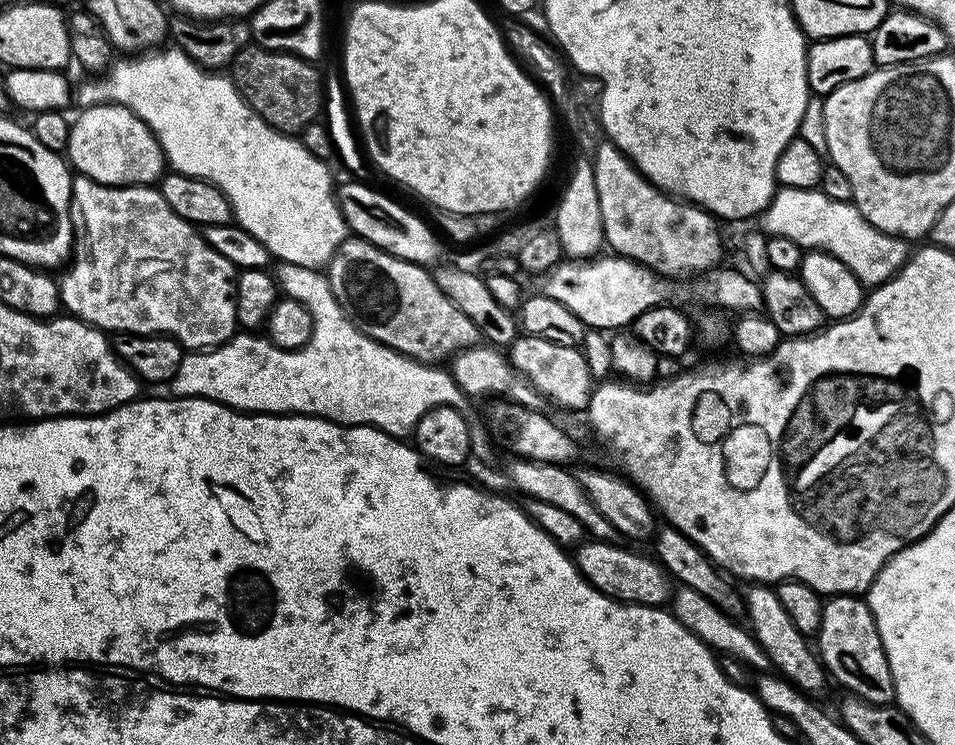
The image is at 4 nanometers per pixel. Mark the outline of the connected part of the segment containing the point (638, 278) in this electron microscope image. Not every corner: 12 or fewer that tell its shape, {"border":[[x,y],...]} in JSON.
{"border":[[615,254],[565,259],[539,291],[593,326],[627,329],[667,279]]}

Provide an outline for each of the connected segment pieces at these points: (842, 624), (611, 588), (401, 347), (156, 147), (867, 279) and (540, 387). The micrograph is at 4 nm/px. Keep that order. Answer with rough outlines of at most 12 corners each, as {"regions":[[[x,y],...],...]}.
{"regions":[[[867,599],[824,600],[818,655],[845,693],[896,698]],[[586,540],[574,559],[592,585],[621,603],[659,607],[669,577],[609,541]],[[346,238],[326,266],[359,332],[419,364],[477,347],[427,267]],[[89,104],[66,159],[114,188],[152,186],[164,147],[129,108]],[[777,187],[758,224],[828,252],[865,286],[910,259],[903,236],[816,188]],[[539,334],[507,345],[513,368],[560,408],[592,403],[579,347]]]}

